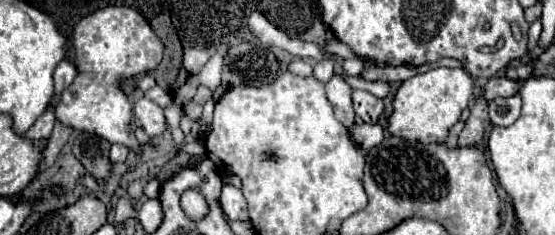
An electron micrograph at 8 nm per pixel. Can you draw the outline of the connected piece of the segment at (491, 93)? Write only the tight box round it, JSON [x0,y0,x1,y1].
[485,77,527,99]

